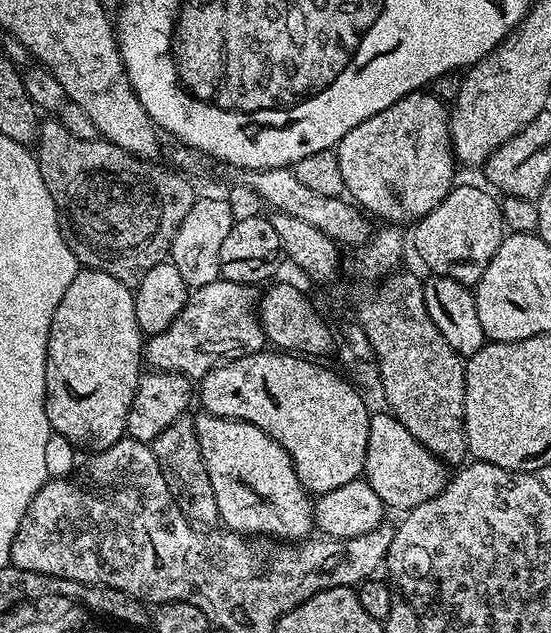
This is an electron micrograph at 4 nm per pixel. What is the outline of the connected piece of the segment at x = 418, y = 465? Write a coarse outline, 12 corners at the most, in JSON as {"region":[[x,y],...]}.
{"region":[[392,413],[370,416],[363,480],[386,510],[443,491],[450,466]]}

